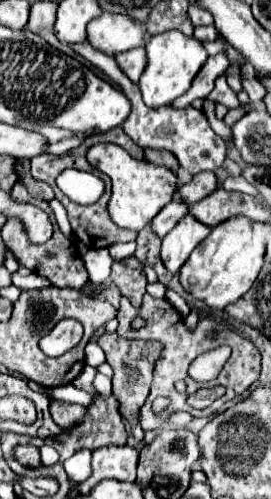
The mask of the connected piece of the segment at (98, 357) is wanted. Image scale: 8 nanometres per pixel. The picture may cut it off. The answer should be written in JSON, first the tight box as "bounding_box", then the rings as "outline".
{"bounding_box":[85,341,105,367],"outline":[[[93,341],[87,343],[87,347],[85,347],[85,355],[87,355],[87,365],[91,365],[91,367],[99,367],[101,363],[105,363],[103,349],[101,349],[97,343],[93,343]]]}

